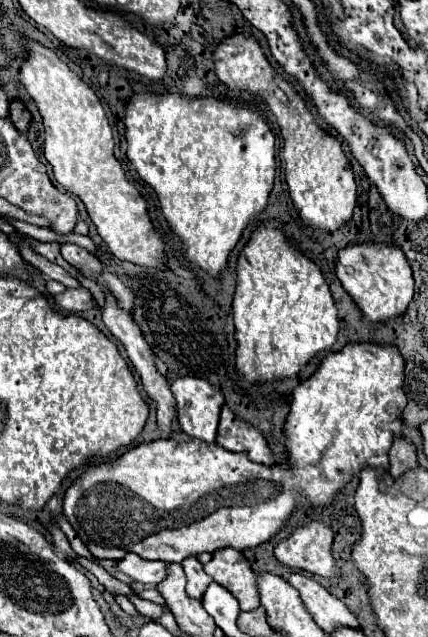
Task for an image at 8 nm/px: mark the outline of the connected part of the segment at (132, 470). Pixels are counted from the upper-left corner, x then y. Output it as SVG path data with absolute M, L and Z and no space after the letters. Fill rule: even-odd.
M350 342L340 352L326 354L316 372L294 388L294 402L284 426L290 466L268 468L250 462L244 452L234 454L218 444L196 440L142 442L118 458L90 466L80 474L66 490L64 516L98 560L120 560L124 554L134 552L144 560L182 562L188 556L228 546L236 550L254 548L282 530L298 502L308 506L328 504L364 466L388 466L388 450L394 438L390 424L400 418L406 406L402 386L404 358L396 346Z

